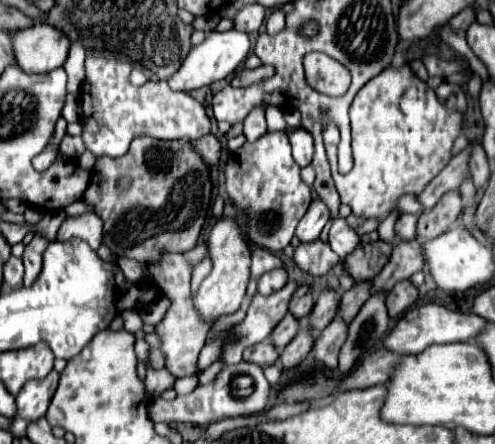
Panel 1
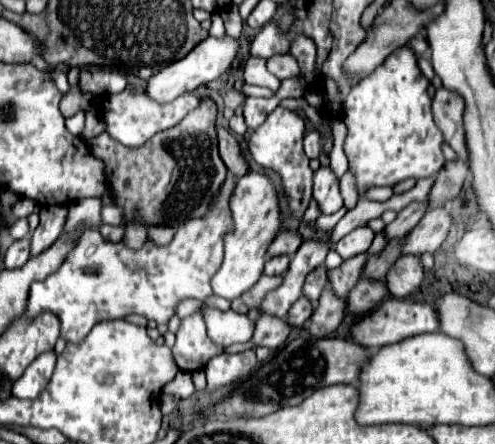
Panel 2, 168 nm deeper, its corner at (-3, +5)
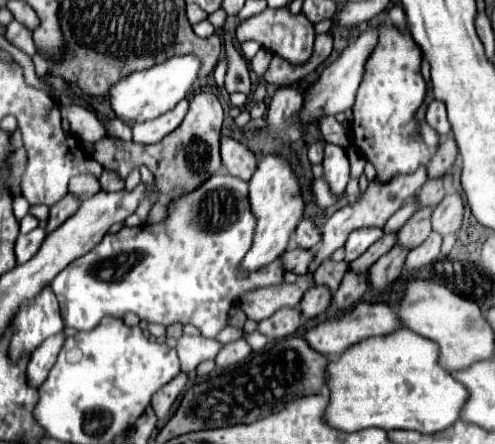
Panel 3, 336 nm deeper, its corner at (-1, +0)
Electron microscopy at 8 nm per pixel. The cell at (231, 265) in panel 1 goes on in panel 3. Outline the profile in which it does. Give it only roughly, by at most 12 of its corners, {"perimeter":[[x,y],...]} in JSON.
{"perimeter":[[281,157],[249,181],[257,221],[239,263],[253,273],[287,249],[303,215],[299,181]]}

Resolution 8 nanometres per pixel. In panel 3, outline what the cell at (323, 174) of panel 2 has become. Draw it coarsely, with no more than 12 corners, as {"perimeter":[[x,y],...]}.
{"perimeter":[[325,145],[323,181],[343,197],[349,161],[339,145]]}

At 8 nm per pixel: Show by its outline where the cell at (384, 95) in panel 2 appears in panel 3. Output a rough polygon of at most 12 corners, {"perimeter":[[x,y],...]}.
{"perimeter":[[383,25],[365,65],[353,143],[381,183],[433,157],[415,113],[421,49]]}

